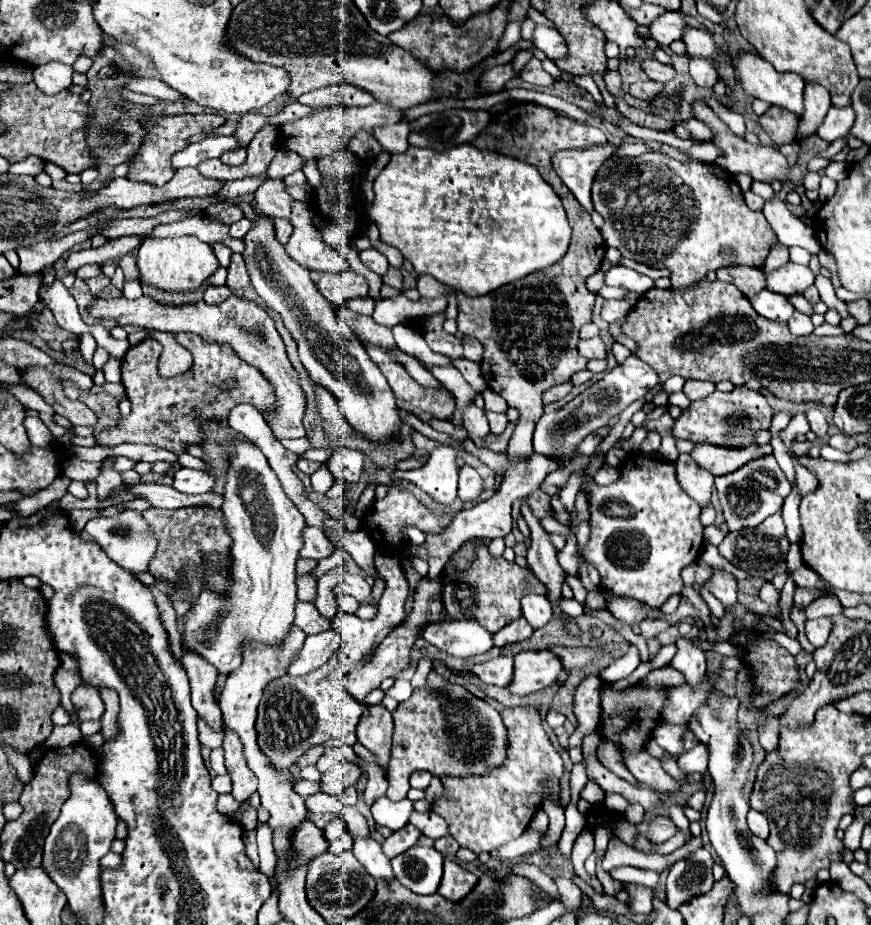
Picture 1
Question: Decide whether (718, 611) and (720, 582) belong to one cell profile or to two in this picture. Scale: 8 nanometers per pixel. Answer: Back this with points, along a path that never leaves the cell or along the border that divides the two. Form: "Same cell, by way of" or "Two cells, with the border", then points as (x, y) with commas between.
Two cells, with the border (705, 586), (724, 605), (725, 613)

